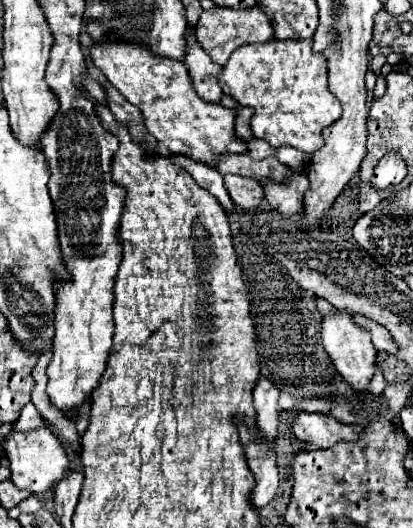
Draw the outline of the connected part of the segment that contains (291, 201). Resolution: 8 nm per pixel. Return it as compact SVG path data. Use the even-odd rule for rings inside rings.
M292 175L288 185L266 181L264 185L266 201L270 207L284 215L300 215L304 209L304 193L308 191L308 177L306 175Z

